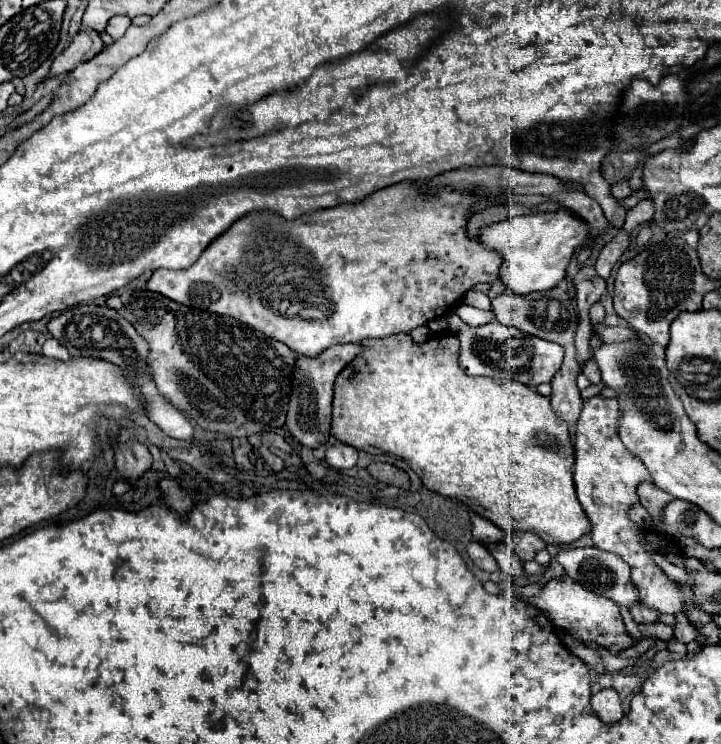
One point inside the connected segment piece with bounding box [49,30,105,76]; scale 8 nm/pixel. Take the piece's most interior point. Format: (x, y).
(87, 43)

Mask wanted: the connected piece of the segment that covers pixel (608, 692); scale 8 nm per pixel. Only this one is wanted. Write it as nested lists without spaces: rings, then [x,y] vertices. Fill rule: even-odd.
[[[603,688],[591,696],[591,708],[603,722],[619,722],[623,718],[621,700],[613,688]]]

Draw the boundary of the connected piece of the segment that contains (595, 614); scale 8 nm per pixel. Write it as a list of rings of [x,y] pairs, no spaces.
[[[567,576],[549,580],[543,586],[541,594],[535,596],[531,602],[541,612],[545,612],[545,616],[555,626],[561,626],[569,636],[573,636],[579,642],[595,642],[595,644],[603,646],[605,650],[609,650],[611,654],[619,654],[621,650],[633,646],[633,640],[629,638],[629,634],[625,632],[625,626],[621,624],[617,604],[605,596],[599,596],[599,594],[583,588],[581,584],[573,582]]]

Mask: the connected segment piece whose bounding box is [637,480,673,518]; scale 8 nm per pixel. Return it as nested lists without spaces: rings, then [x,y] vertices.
[[[645,480],[637,486],[637,496],[639,496],[639,502],[647,508],[651,518],[659,518],[659,510],[663,510],[663,506],[667,506],[667,502],[673,500],[671,494],[657,490],[657,486],[651,480]]]

